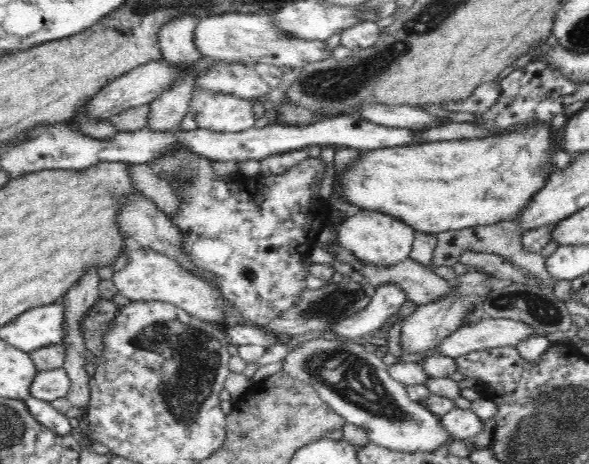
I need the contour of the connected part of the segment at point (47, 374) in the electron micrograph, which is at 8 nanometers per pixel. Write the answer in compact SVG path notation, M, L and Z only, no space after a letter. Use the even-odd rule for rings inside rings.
M64 367L39 371L30 383L30 395L43 401L52 402L66 397L70 388L69 374Z

